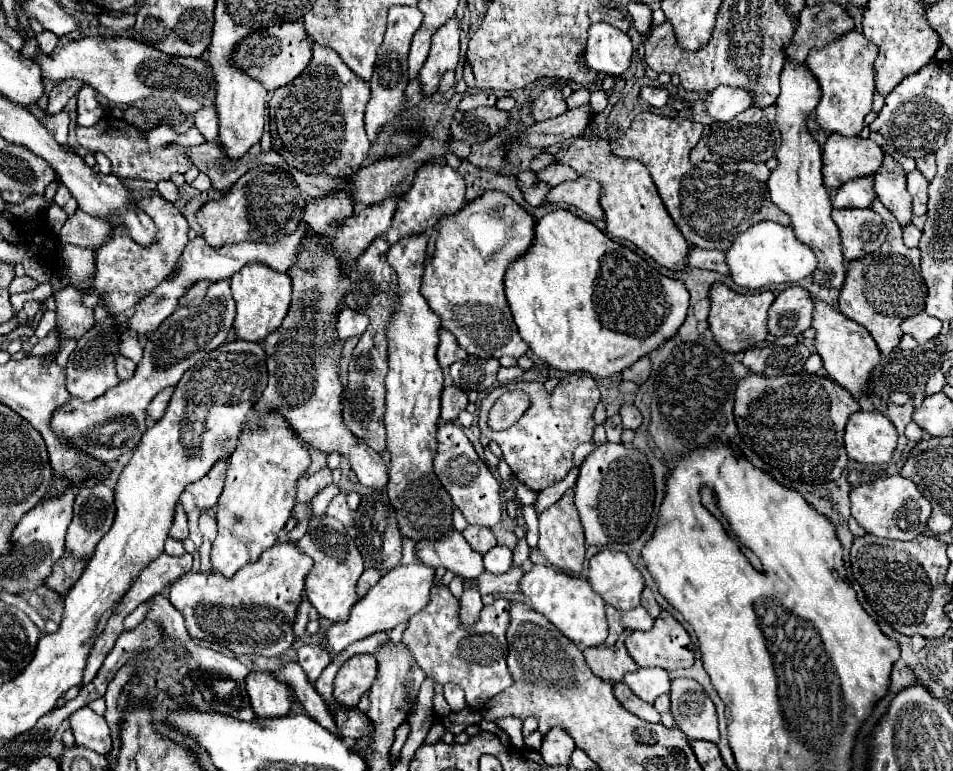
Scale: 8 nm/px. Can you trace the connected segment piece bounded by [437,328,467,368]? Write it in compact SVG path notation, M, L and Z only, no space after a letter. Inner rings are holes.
M441 328L441 344L437 348L437 360L441 368L449 368L453 362L463 360L463 358L467 358L467 352L457 344L455 336L449 330Z

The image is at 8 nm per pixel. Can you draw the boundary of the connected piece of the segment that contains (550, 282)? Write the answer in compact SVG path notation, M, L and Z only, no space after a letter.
M553 210L553 212L549 212L547 216L543 216L537 222L535 242L531 244L531 248L527 250L525 256L511 262L511 266L509 266L509 270L505 274L505 294L507 294L509 308L513 312L513 320L517 324L519 336L529 344L529 348L533 350L535 356L539 356L541 360L545 360L547 364L551 364L557 370L585 372L585 374L591 374L595 378L609 378L609 376L621 374L625 368L631 368L639 358L643 358L645 354L659 348L663 342L667 342L671 336L677 334L679 326L685 322L687 308L689 308L689 292L687 292L687 288L685 288L685 284L681 280L673 280L673 278L663 276L653 266L649 266L641 256L637 256L629 248L613 242L609 236L605 236L595 224L585 222L585 220L577 218L575 214L571 214L567 210Z

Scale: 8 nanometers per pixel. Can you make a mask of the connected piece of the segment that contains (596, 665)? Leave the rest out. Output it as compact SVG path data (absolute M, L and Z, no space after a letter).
M625 630L619 636L619 640L615 642L613 648L599 648L597 646L597 648L587 648L583 652L585 660L587 660L587 664L595 676L609 680L609 682L619 682L627 672L639 670L639 666L627 654L627 648L623 644L627 634L629 634L629 630Z

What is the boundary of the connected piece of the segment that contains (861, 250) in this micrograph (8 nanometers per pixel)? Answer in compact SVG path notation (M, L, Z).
M833 210L833 222L841 232L847 262L875 252L887 236L881 216L871 210Z

